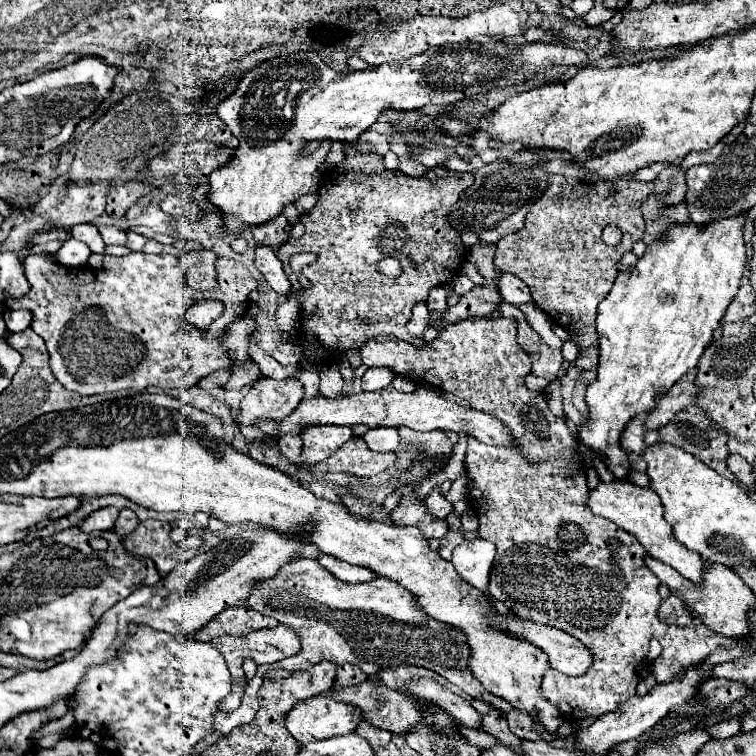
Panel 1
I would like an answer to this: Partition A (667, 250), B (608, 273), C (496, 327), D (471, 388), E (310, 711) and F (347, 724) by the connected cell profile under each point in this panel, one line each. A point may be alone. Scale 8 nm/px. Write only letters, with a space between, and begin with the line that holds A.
A
B
C D
E F

